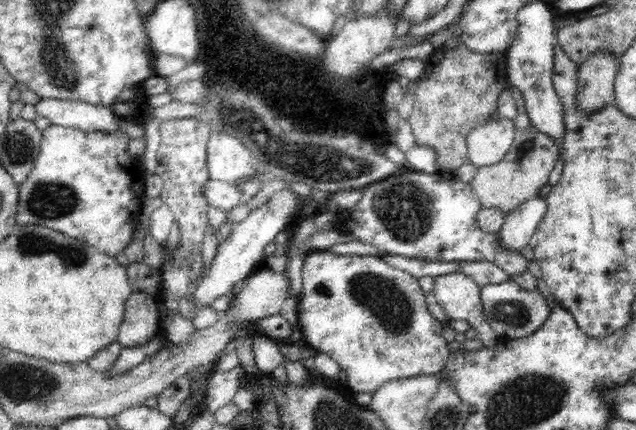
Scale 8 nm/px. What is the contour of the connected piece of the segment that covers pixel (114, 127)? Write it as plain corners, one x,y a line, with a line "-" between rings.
47,97
33,105
37,116
47,118
51,124
105,134
121,133
117,116
107,106
95,106
81,101
59,101

